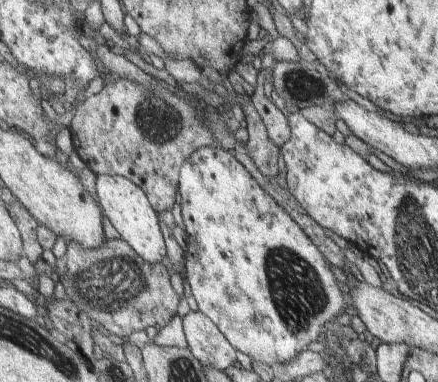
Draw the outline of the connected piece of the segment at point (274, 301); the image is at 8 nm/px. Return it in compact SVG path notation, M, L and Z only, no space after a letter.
M221 144L206 147L193 154L193 158L185 164L180 179L180 193L184 214L184 223L188 234L188 251L185 254L186 268L188 269L188 281L192 286L194 296L200 306L200 311L207 314L218 326L229 341L239 351L246 353L253 361L273 365L285 364L300 356L311 342L325 340L329 337L327 323L333 322L337 314L343 314L343 310L351 305L349 296L345 294L342 284L339 283L335 272L327 264L329 261L324 253L315 245L315 242L307 235L307 232L277 203L277 200L255 180L253 174L247 170L243 162Z

